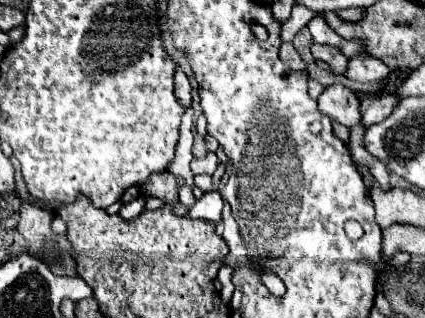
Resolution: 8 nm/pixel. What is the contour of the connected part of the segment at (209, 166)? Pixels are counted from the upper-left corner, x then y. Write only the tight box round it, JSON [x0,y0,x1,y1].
[190,152,218,176]

